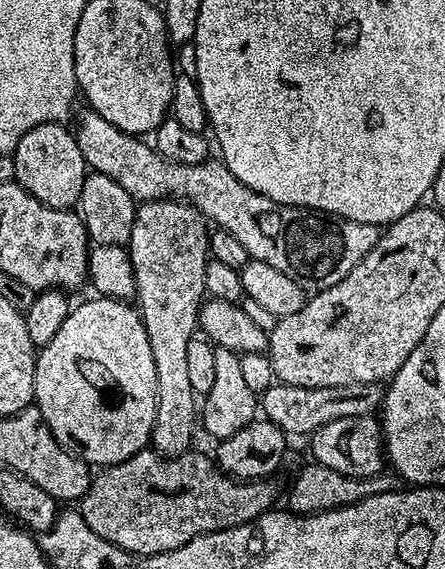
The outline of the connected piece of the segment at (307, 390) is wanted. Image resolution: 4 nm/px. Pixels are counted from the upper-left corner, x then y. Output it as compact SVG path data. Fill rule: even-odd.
M276 382L261 395L260 410L263 417L279 426L287 435L309 436L320 426L336 418L367 416L382 404L384 392L377 383L354 384L352 387L300 387L297 384Z

